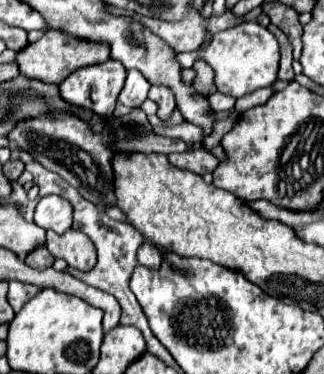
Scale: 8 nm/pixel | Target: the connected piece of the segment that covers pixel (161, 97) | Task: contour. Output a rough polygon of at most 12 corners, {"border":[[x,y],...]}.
{"border":[[151,87],[149,99],[155,101],[157,117],[171,117],[173,93],[165,87]]}

